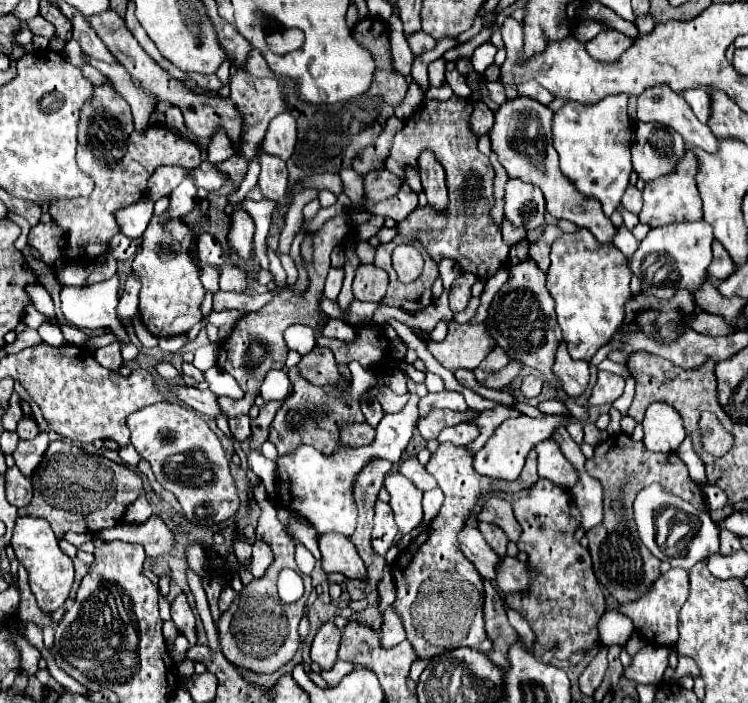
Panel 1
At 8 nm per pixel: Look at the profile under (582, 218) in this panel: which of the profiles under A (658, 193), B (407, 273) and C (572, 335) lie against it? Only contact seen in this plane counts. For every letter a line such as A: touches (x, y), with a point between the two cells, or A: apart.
A: apart
B: apart
C: touches (594, 235)

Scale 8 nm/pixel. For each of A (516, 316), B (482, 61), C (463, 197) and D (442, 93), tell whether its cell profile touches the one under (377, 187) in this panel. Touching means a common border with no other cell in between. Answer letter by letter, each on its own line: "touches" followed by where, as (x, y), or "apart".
A: apart
B: apart
C: touches (393, 173)
D: apart

